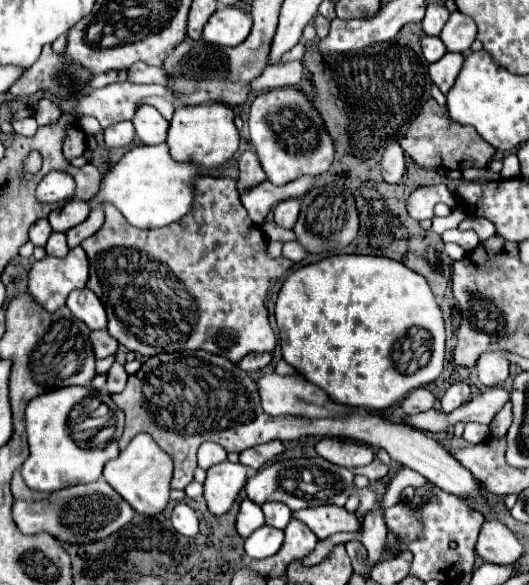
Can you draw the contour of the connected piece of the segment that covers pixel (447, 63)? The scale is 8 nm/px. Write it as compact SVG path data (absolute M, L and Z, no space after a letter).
M446 52L444 58L430 64L430 78L444 94L454 86L454 80L456 80L460 68L462 68L462 62L464 62L462 54Z

